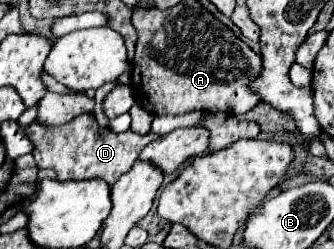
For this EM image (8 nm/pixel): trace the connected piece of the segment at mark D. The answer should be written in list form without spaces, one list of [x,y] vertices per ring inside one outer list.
[[[83,113],[63,127],[43,127],[39,123],[31,123],[27,127],[27,137],[33,141],[35,151],[33,157],[41,169],[51,167],[57,173],[59,181],[71,181],[71,179],[103,179],[109,185],[113,185],[123,173],[127,173],[141,149],[151,143],[153,139],[161,137],[157,133],[139,135],[135,131],[125,133],[113,133],[107,127],[99,127],[93,113]]]

